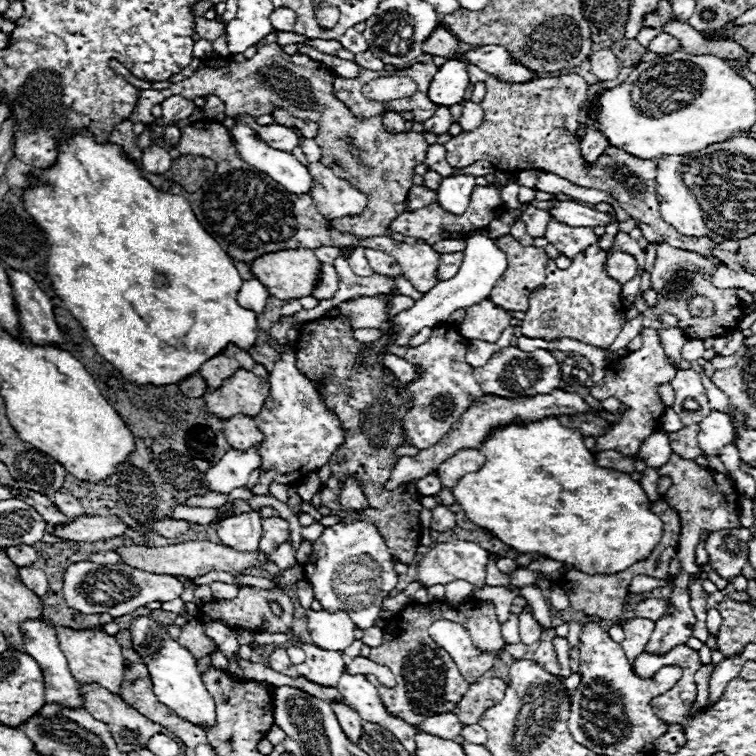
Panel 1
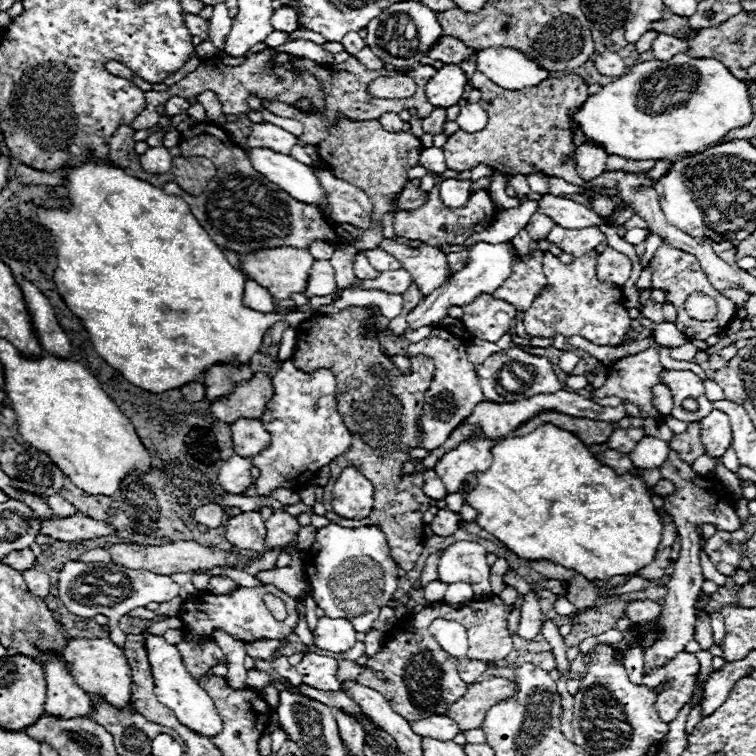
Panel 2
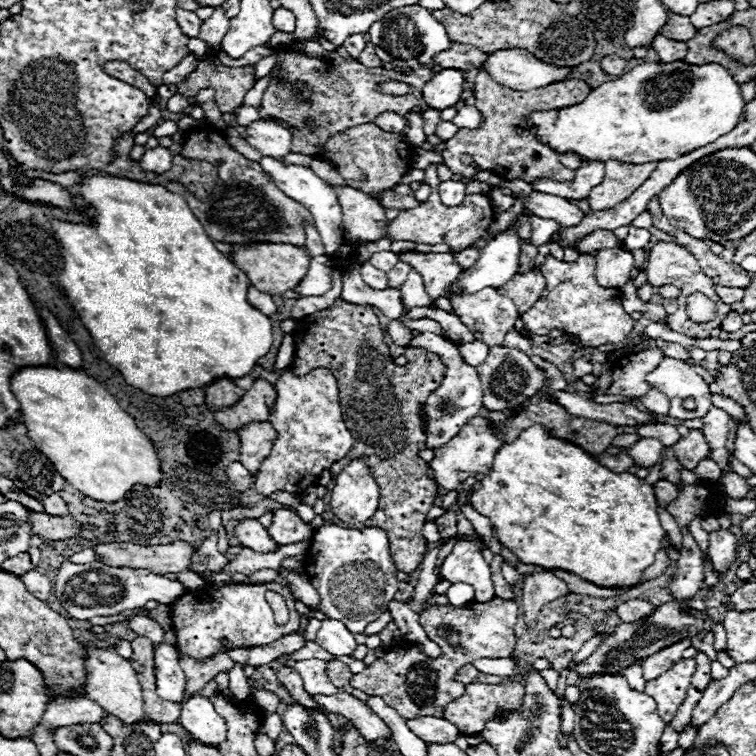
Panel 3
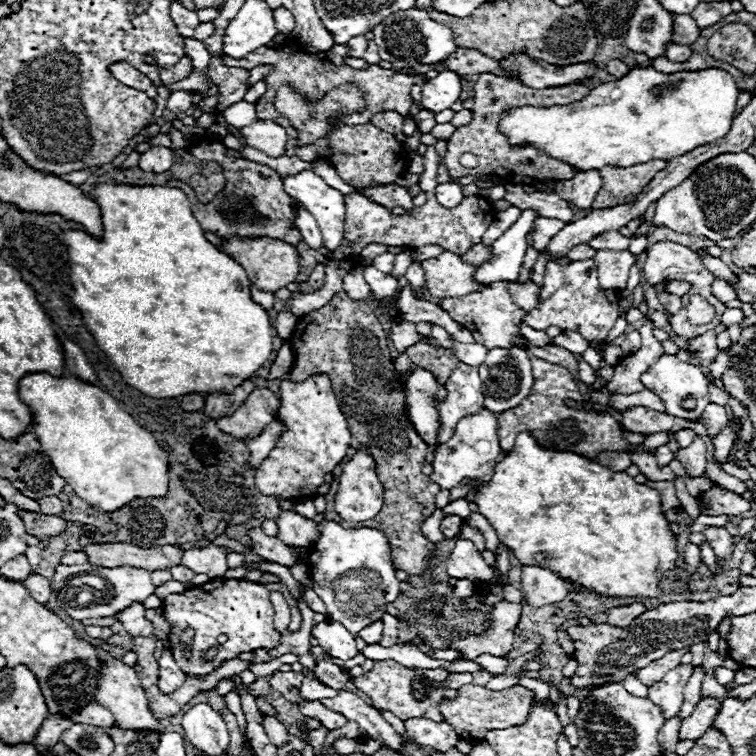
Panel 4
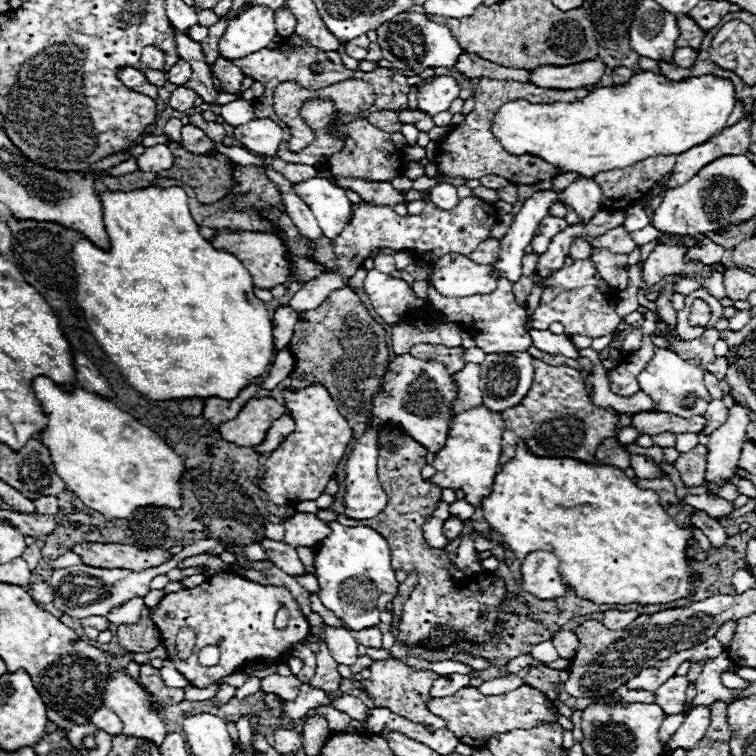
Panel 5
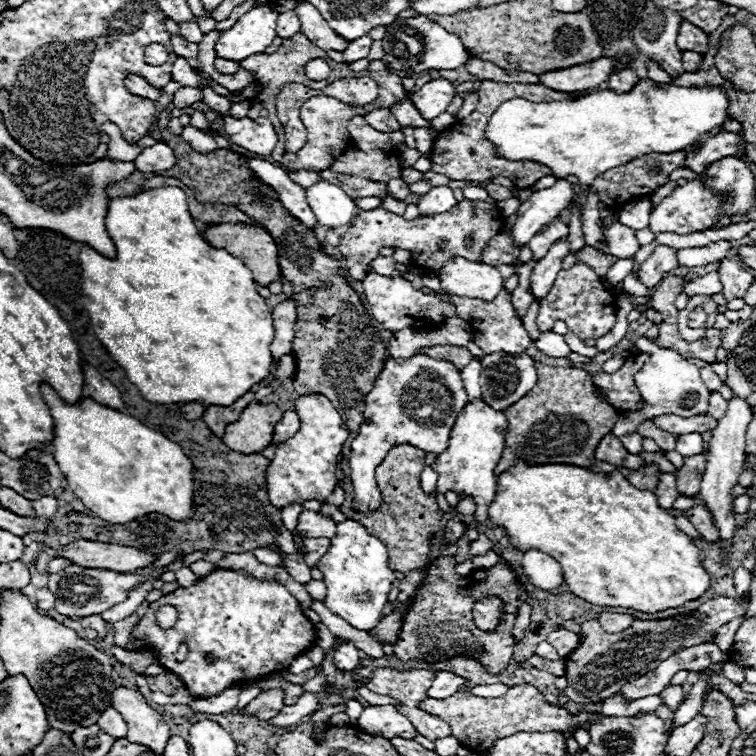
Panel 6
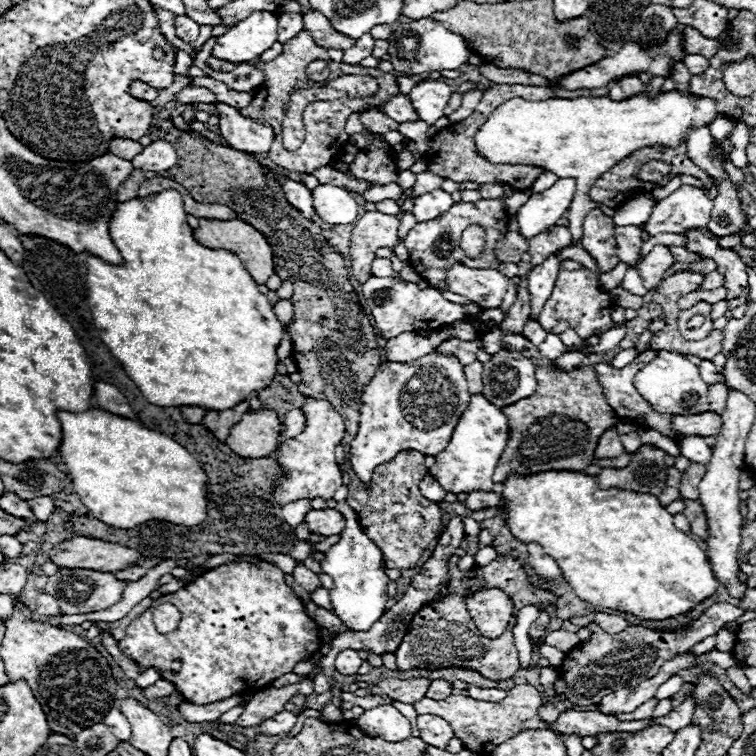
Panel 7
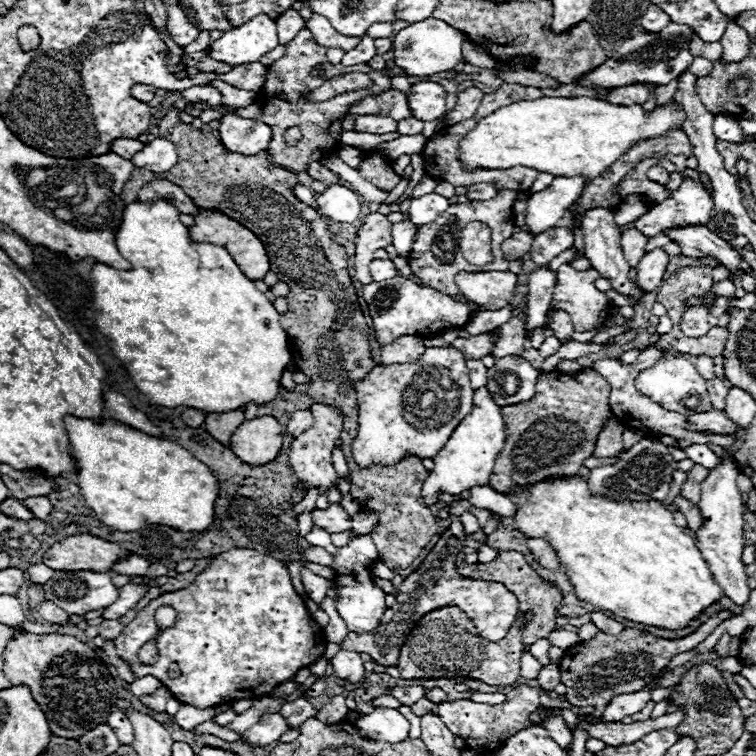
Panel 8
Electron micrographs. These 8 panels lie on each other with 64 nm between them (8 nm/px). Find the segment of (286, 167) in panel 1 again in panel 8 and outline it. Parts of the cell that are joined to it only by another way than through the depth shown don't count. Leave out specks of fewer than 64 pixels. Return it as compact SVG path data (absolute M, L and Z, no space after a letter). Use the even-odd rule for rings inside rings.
M332 184L326 192L316 198L316 208L320 214L334 222L356 222L362 212L362 202L358 194L342 184Z

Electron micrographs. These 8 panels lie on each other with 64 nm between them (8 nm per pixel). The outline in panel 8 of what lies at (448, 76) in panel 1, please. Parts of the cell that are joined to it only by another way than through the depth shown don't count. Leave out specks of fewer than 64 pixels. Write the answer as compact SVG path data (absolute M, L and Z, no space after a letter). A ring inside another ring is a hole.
M422 80L418 84L412 84L406 96L412 116L422 122L436 120L446 112L446 90L436 82Z

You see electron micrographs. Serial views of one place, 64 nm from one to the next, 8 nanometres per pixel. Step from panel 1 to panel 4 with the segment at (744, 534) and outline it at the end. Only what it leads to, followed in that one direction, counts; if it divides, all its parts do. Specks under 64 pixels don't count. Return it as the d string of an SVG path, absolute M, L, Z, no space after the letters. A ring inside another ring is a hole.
M706 526L702 530L706 540L712 544L716 558L728 558L732 554L732 536L720 526Z

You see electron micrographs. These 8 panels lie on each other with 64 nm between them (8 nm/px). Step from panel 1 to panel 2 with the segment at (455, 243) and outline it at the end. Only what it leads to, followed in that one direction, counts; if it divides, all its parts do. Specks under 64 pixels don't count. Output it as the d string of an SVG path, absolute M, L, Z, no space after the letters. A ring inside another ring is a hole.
M528 200L522 202L516 208L504 210L496 216L496 220L482 230L480 234L474 234L474 238L469 238L464 242L465 246L470 246L476 242L500 242L500 240L510 240L514 238L518 232L526 229L530 216L536 212L536 202Z

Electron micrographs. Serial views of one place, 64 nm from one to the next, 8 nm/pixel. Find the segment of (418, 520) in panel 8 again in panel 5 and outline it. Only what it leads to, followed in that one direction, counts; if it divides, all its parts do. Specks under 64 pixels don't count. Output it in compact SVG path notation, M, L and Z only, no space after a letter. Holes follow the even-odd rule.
M388 430L386 438L382 438L382 454L378 458L378 480L388 496L388 506L378 516L364 520L362 524L376 530L384 536L390 546L391 566L394 570L414 572L420 578L420 586L410 594L404 604L402 622L398 626L398 642L414 648L446 648L456 642L486 642L492 640L496 630L496 614L508 596L506 580L496 576L494 572L480 574L480 588L462 588L460 582L454 582L450 574L450 556L444 550L430 548L424 540L422 526L434 514L436 502L440 500L440 488L436 484L426 482L420 476L420 470L426 466L426 448L420 446L410 436ZM396 560L396 566L394 566ZM480 608L482 612L480 618ZM490 612L490 618L488 618ZM450 622L450 624L448 624Z

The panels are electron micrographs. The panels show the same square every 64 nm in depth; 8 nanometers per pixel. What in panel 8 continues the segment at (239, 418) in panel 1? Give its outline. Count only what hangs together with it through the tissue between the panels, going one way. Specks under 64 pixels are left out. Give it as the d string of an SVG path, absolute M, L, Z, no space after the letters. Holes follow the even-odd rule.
M298 410L298 412L294 412L292 418L288 420L286 430L288 430L292 436L300 436L300 434L306 432L312 424L314 424L312 412L310 412L310 410Z

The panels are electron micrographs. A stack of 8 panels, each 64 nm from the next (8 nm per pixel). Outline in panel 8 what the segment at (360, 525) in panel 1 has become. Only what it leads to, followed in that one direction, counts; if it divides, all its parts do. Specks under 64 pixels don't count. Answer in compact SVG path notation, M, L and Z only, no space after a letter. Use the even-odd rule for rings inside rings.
M368 534L356 536L346 546L342 546L342 548L332 546L332 550L328 550L328 552L334 556L332 570L336 574L336 586L338 586L338 602L336 602L338 614L342 616L342 620L346 622L350 632L356 632L356 634L372 632L380 624L380 618L386 610L384 592L372 584L370 560L378 558L378 550L374 546L374 540Z

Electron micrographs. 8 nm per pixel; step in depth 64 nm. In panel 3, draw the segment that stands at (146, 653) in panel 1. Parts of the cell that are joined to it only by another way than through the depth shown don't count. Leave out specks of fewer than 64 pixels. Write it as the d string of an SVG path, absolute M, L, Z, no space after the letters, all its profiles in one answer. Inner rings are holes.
M170 644L156 646L154 652L154 664L156 664L156 692L162 700L178 702L182 698L186 676L178 664L176 648ZM194 694L188 702L182 704L182 714L178 722L200 744L218 748L226 740L224 718L214 710L210 700L198 694Z

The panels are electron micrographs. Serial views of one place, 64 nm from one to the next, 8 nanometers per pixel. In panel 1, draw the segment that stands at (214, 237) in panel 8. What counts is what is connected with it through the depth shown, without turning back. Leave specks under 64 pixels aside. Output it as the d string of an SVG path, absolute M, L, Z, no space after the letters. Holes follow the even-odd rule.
M278 250L258 256L252 264L252 274L256 280L260 280L268 292L278 300L294 300L302 296L310 296L314 290L314 284L318 282L320 274L320 260L316 260L312 250Z

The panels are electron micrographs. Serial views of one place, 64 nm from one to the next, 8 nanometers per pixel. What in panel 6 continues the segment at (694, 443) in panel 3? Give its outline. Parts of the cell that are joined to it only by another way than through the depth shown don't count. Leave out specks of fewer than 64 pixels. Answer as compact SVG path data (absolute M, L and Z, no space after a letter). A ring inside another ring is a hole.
M702 454L684 458L684 466L678 470L678 492L682 496L698 496L704 470L706 470L706 458Z

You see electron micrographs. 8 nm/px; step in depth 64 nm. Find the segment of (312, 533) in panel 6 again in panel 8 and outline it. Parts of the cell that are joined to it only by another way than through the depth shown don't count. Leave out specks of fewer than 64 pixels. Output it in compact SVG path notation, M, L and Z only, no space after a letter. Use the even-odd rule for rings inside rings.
M332 504L326 510L312 510L312 520L328 534L346 532L352 528L352 516L340 504Z

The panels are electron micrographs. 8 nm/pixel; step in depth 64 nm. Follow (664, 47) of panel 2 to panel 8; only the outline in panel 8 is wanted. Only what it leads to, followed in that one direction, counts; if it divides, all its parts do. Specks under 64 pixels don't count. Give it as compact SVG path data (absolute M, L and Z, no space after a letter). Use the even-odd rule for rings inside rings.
M694 58L694 62L692 62L692 66L688 68L696 78L702 78L702 76L708 76L710 72L712 72L712 62L710 60L706 60L706 58Z

